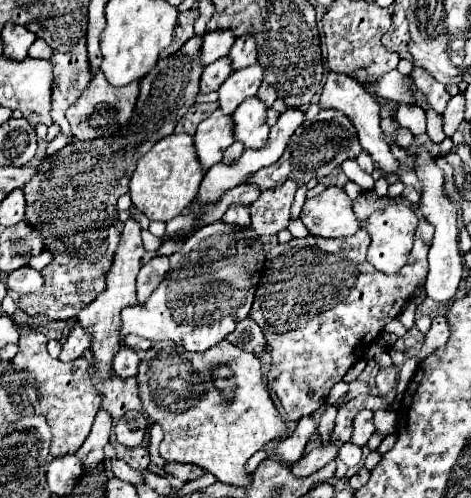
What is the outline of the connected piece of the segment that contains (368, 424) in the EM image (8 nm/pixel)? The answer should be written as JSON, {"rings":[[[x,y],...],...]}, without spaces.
{"rings":[[[364,409],[364,411],[360,411],[356,417],[354,417],[354,431],[352,431],[352,443],[354,445],[360,445],[360,447],[364,447],[366,445],[366,441],[372,437],[372,433],[374,433],[374,423],[372,423],[372,411],[368,411],[368,409]]]}

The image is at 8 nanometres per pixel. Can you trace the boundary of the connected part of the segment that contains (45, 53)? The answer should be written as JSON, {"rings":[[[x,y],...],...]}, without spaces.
{"rings":[[[36,39],[36,41],[32,43],[28,55],[34,57],[34,59],[50,59],[50,57],[52,57],[52,49],[50,49],[50,45],[48,45],[44,39]]]}

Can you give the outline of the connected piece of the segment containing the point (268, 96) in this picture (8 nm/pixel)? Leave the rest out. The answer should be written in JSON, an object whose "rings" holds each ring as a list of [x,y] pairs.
{"rings":[[[262,83],[262,87],[258,89],[258,95],[256,95],[266,107],[272,107],[272,103],[274,103],[274,99],[276,99],[276,91],[270,87],[270,85],[266,85],[266,83]]]}

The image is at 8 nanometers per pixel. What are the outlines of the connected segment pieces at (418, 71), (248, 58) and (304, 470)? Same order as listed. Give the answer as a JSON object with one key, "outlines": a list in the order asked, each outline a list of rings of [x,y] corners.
{"outlines":[[[[414,67],[414,71],[410,73],[410,79],[414,79],[414,85],[418,87],[418,91],[422,91],[426,95],[428,107],[438,111],[438,113],[444,113],[444,109],[450,101],[450,93],[446,91],[446,87],[440,81],[436,81],[422,67]]],[[[250,35],[238,37],[236,43],[232,45],[228,57],[232,61],[234,71],[236,69],[244,69],[248,65],[254,65],[256,63],[256,43],[254,43],[254,39]]],[[[330,439],[328,443],[320,443],[308,455],[304,455],[296,465],[292,465],[290,471],[296,477],[306,477],[306,475],[322,469],[332,459],[336,459],[336,453],[338,453],[340,447],[342,447],[342,441],[340,439]]]]}

